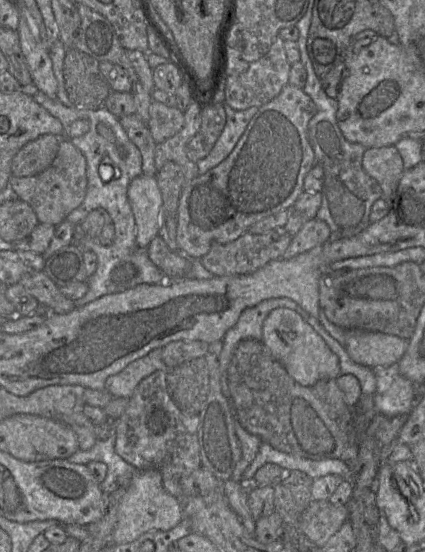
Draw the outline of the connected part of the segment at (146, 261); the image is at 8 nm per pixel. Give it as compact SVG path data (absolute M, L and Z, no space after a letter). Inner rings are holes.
M41 91L35 94L33 98L61 121L65 131L78 119L86 119L90 123L89 131L86 134L69 139L86 159L87 191L83 202L66 217L66 220L73 225L79 225L92 210L102 208L107 211L114 226L114 239L107 246L98 243L96 238L86 236L78 227L76 244L82 250L89 250L97 256L97 267L95 272L87 278L88 291L82 298L75 301L76 307L85 305L106 294L122 292L138 284L157 284L172 281L167 279L153 264L148 256L147 249L139 247L136 243L136 224L127 191L130 182L142 174L142 155L123 129L119 118L113 115L106 107L100 107L96 110L69 107L57 98L51 98ZM99 123L106 124L112 129L114 133L113 142L110 142L98 133L97 126ZM123 263L133 264L136 269L136 275L129 283L116 285L111 280L111 274L116 267Z

